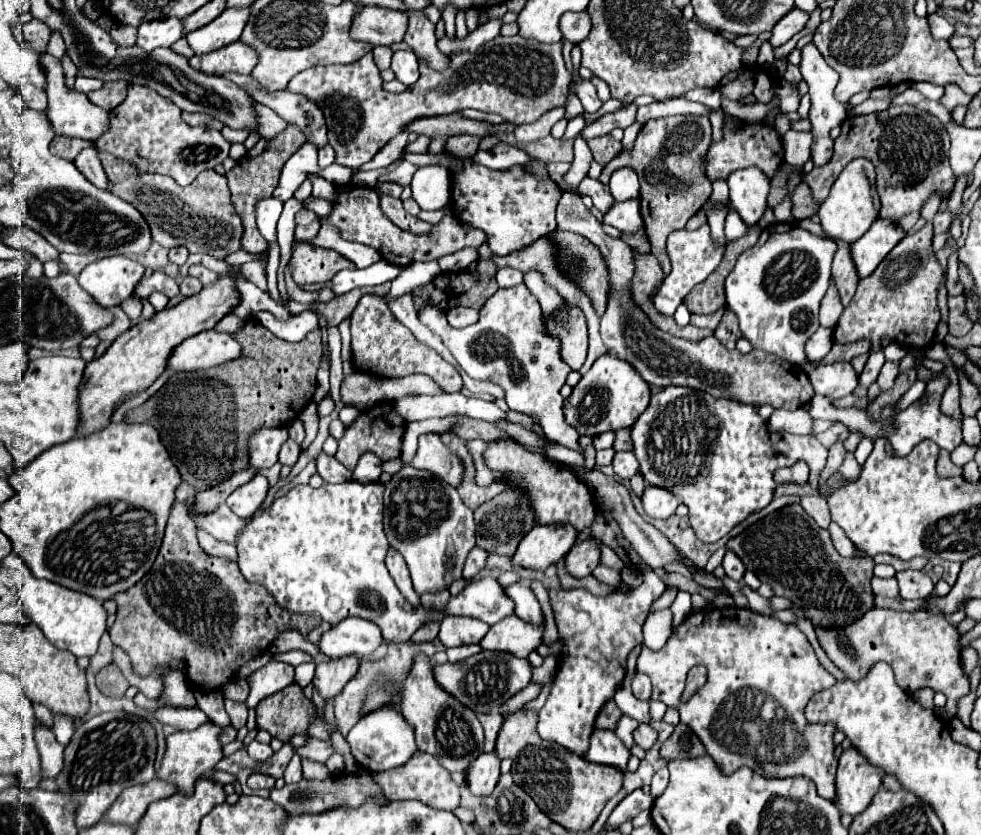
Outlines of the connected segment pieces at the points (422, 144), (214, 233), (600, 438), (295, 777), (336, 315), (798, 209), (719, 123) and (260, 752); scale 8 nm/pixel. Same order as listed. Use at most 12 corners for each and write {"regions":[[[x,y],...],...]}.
{"regions":[[[417,137],[409,143],[401,155],[405,153],[427,153],[429,137]],[[99,153],[161,247],[225,261],[243,223],[227,177],[179,187]],[[614,431],[602,433],[593,438],[597,451],[611,448]],[[299,755],[291,759],[291,767],[283,779],[287,784],[298,783],[303,778]],[[391,283],[355,288],[315,305],[328,325],[336,326],[353,312],[363,295],[384,297]],[[807,183],[791,193],[791,215],[801,221],[817,213]],[[713,111],[713,141],[723,139],[723,113]],[[251,741],[247,751],[255,761],[267,761],[273,755],[269,745]]]}

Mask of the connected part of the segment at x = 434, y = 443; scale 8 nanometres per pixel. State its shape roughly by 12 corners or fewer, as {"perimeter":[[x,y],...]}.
{"perimeter":[[423,433],[411,465],[461,483],[461,461],[439,433]]}

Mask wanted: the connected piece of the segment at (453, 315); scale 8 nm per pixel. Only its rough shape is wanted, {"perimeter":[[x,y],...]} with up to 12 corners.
{"perimeter":[[453,307],[447,319],[453,327],[475,323],[479,311]]}

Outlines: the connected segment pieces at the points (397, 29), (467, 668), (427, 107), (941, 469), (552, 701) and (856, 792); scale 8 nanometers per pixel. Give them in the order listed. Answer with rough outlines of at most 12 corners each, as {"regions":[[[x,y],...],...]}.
{"regions":[[[361,7],[351,39],[391,45],[407,31],[405,11]],[[479,651],[435,665],[435,681],[475,713],[497,711],[533,677],[529,659]],[[499,35],[383,89],[373,53],[287,89],[359,169],[419,117],[471,107],[521,125],[565,105],[561,41]],[[947,451],[937,459],[939,477],[959,477],[961,467],[951,463]],[[665,583],[551,589],[563,665],[543,739],[585,755]],[[857,749],[839,757],[835,807],[863,813],[883,771]]]}

